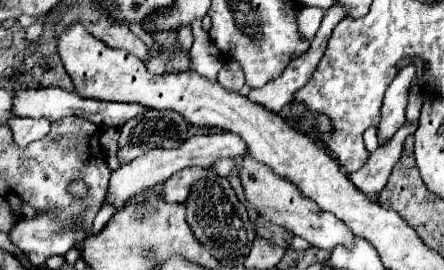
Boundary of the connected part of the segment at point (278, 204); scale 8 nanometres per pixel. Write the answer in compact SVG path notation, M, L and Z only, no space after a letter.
M242 157L238 161L238 171L240 171L240 181L244 185L244 191L246 191L246 199L250 201L250 205L256 207L256 211L266 221L272 221L280 227L290 229L294 235L304 237L312 247L318 247L318 249L334 251L340 245L346 249L354 247L356 235L348 229L348 225L344 225L344 221L340 221L328 211L322 211L314 201L300 195L300 191L292 183L284 181L282 177L276 177L266 165L260 165L258 161Z

